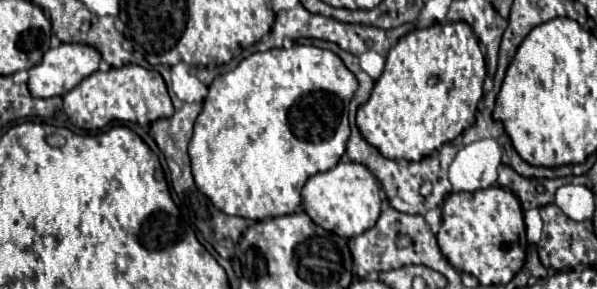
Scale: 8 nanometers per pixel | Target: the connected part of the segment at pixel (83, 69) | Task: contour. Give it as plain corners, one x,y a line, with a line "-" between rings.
61,43
57,49
49,49
43,55
43,61
35,67
29,69
29,91
33,97
55,97
55,95
65,95
69,93
75,85
79,85
85,77
95,73
99,69
101,55
97,49
89,45
79,45
79,43

